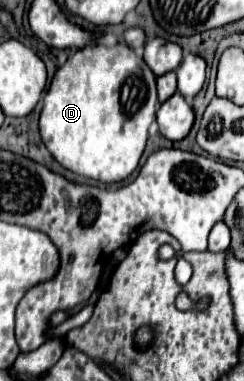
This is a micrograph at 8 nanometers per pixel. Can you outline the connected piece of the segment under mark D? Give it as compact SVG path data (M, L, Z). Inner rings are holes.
M84 46L68 56L46 92L38 118L40 138L48 152L68 172L116 184L128 178L140 162L148 140L148 126L160 108L156 96L156 76L138 66L138 56L126 46Z

